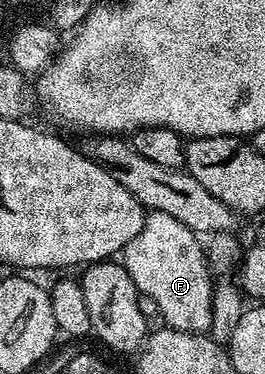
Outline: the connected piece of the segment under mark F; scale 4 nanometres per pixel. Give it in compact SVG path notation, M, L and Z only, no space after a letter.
M148 211L141 234L125 245L121 253L123 269L133 278L140 296L154 298L163 315L162 323L182 332L207 334L213 318L215 284L209 256L199 245L200 237L189 226L177 222L170 214Z

